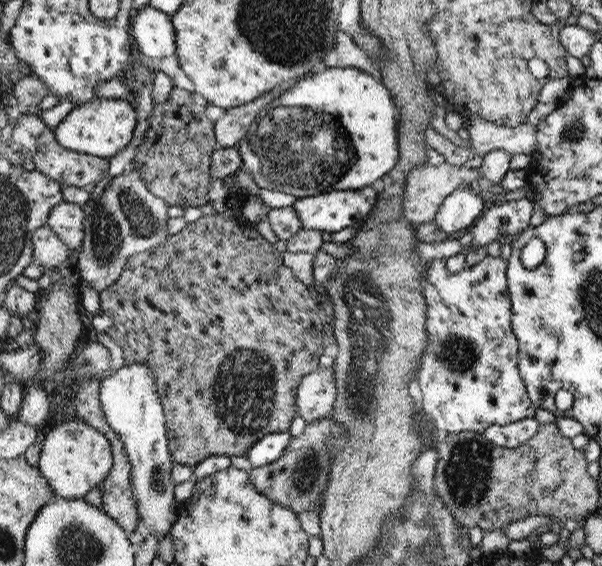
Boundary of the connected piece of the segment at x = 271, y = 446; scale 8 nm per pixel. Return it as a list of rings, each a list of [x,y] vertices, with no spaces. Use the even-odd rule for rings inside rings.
[[[273,432],[261,438],[246,452],[245,457],[251,469],[264,467],[282,458],[289,446],[291,434],[288,432]]]

